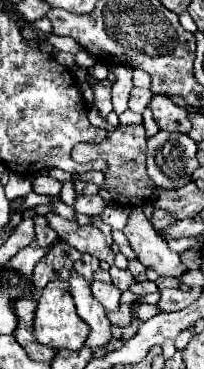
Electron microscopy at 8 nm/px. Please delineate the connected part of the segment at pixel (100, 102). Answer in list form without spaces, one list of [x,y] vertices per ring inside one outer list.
[[[105,79],[105,81],[99,81],[93,87],[93,103],[103,118],[113,110],[111,103],[111,85],[111,81]]]

